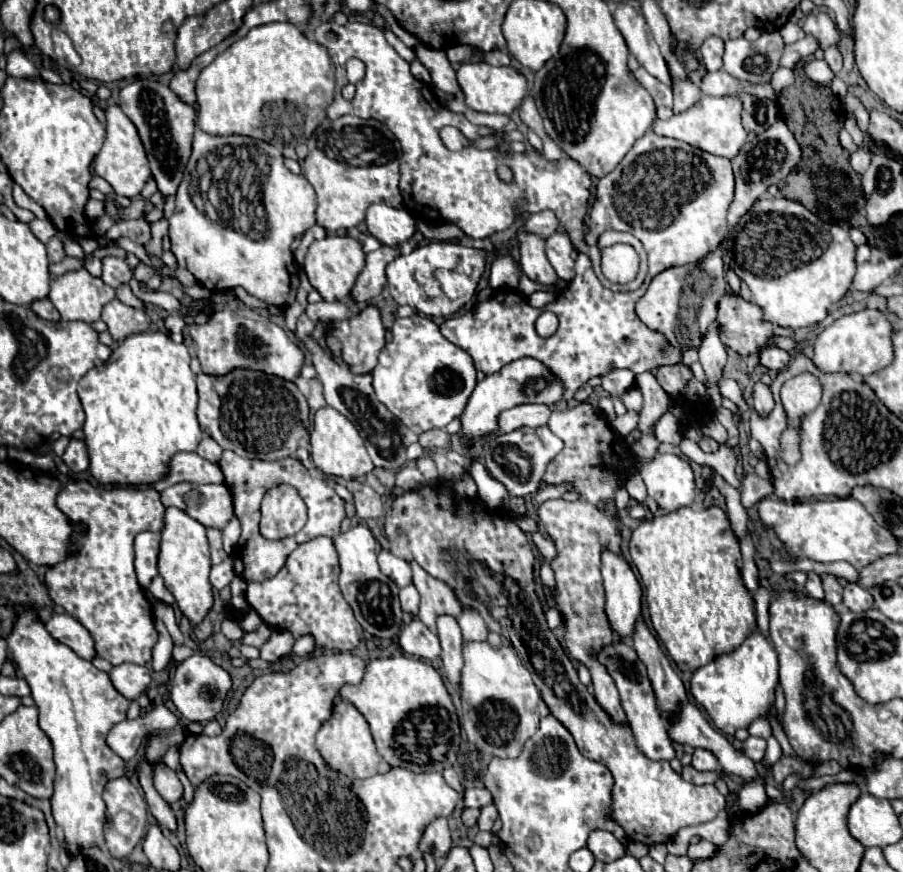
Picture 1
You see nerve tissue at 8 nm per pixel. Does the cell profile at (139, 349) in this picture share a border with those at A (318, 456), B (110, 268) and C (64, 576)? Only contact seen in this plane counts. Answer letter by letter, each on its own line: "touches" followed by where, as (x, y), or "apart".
A: apart
B: apart
C: touches (125, 485)

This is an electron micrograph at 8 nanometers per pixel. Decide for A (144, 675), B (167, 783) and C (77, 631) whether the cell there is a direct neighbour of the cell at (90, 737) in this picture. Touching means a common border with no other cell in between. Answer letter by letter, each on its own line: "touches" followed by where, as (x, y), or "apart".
A: touches (116, 688)
B: apart
C: touches (64, 644)

